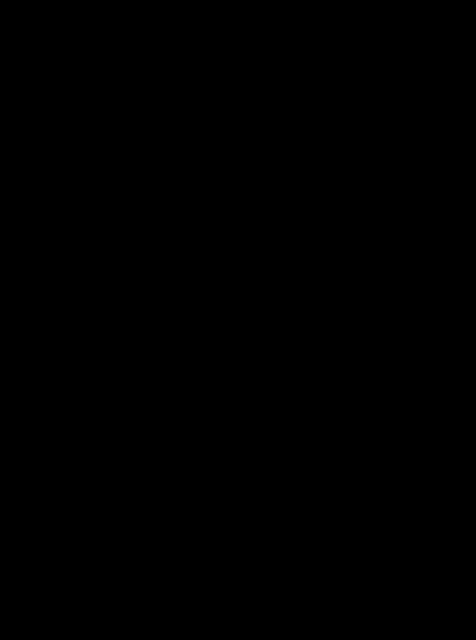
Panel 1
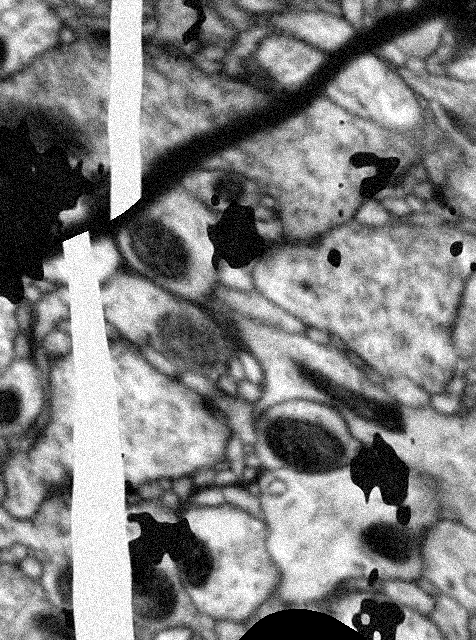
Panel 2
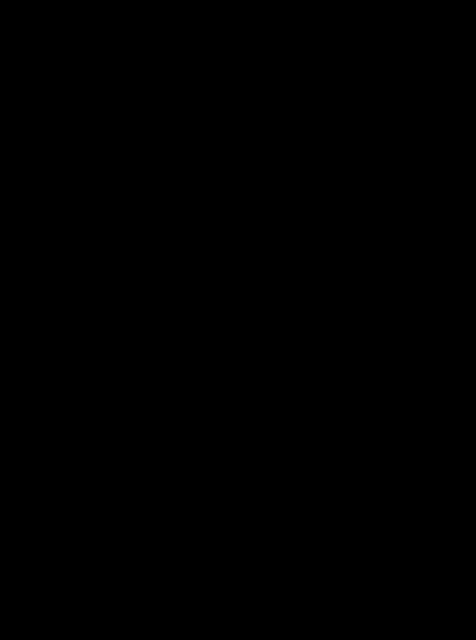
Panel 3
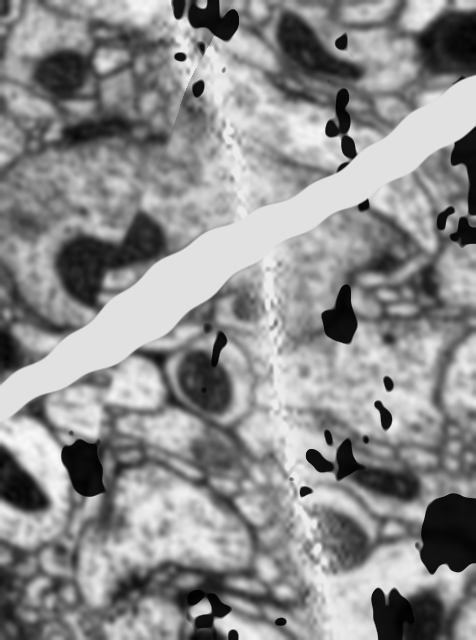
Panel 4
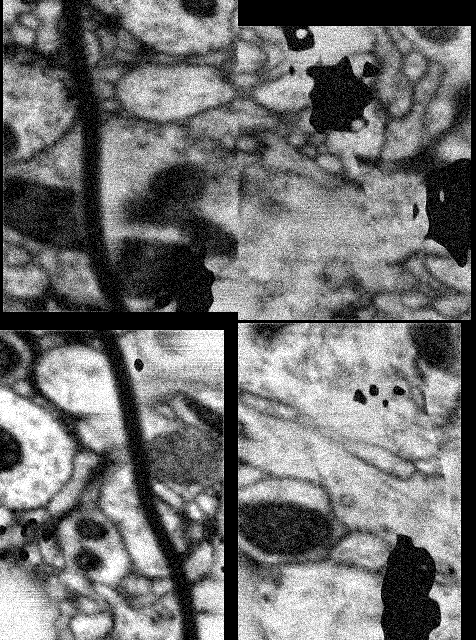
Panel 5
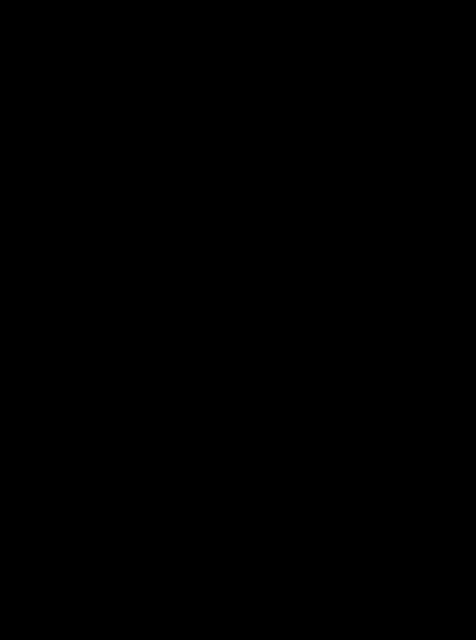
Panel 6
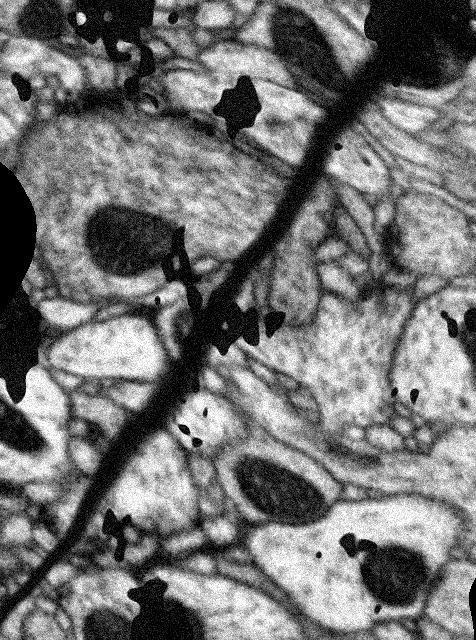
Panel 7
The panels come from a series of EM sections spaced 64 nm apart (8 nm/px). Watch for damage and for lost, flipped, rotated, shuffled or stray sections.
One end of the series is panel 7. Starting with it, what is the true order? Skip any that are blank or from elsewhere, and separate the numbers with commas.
7, 4, 2, 5

